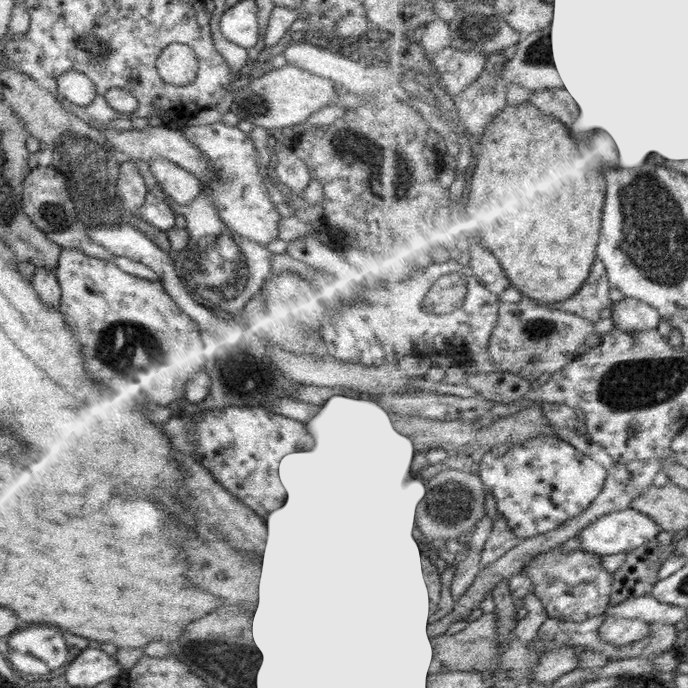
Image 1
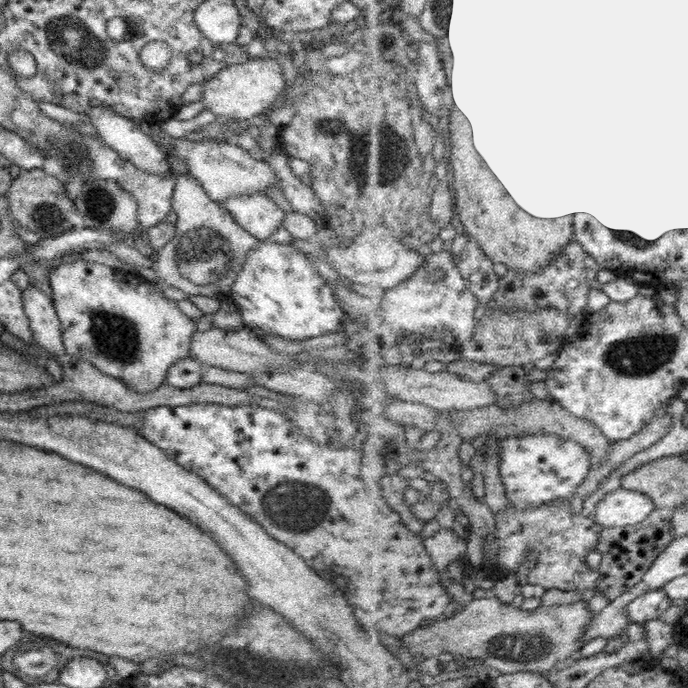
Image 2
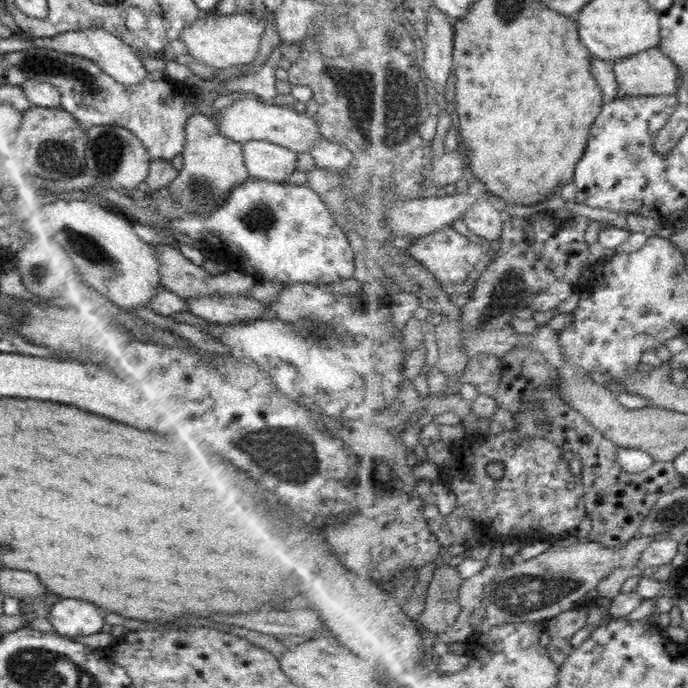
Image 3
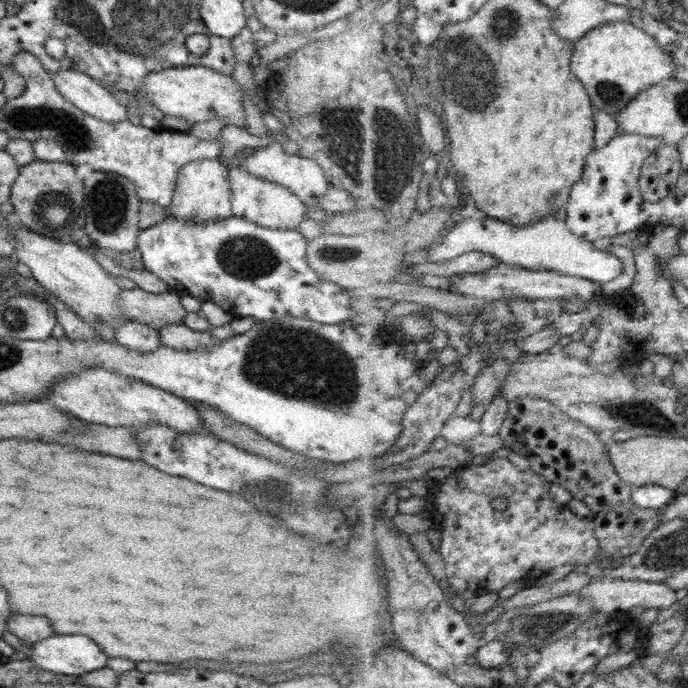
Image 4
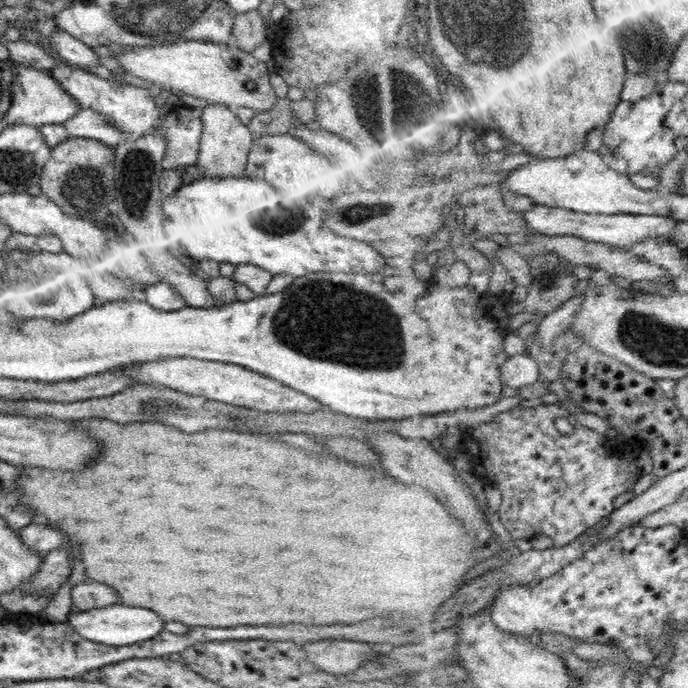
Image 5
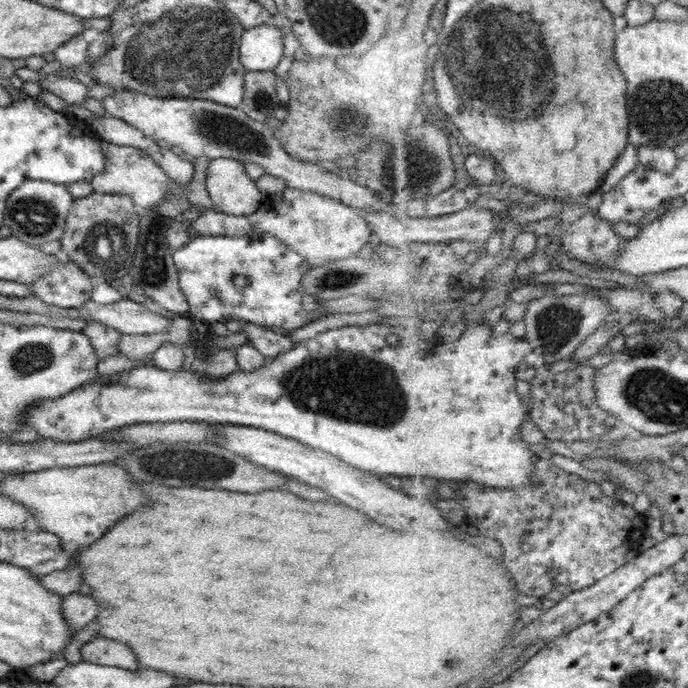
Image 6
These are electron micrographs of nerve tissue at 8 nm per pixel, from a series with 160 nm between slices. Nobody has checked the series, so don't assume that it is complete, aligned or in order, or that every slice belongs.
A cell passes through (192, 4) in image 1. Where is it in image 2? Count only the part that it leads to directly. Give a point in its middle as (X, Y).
(63, 25)

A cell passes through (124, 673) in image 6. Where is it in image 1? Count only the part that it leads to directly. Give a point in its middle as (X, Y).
(93, 666)

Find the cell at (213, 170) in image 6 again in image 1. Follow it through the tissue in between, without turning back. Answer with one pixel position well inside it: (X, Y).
(221, 271)

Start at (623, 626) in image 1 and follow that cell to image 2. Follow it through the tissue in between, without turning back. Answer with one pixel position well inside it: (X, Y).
(652, 606)

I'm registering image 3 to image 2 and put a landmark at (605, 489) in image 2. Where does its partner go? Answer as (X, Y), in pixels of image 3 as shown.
(600, 440)

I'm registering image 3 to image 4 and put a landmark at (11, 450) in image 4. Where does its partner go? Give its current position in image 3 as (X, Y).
(20, 410)

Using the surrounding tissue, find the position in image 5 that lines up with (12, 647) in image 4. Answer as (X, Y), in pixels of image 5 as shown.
(70, 619)

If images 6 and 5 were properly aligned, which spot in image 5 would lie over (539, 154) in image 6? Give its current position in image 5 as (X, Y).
(535, 95)

